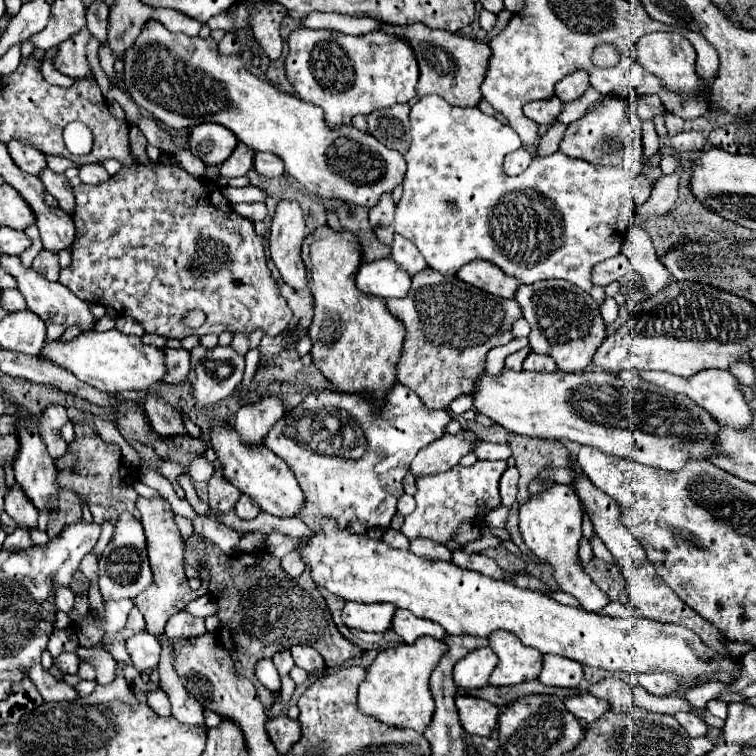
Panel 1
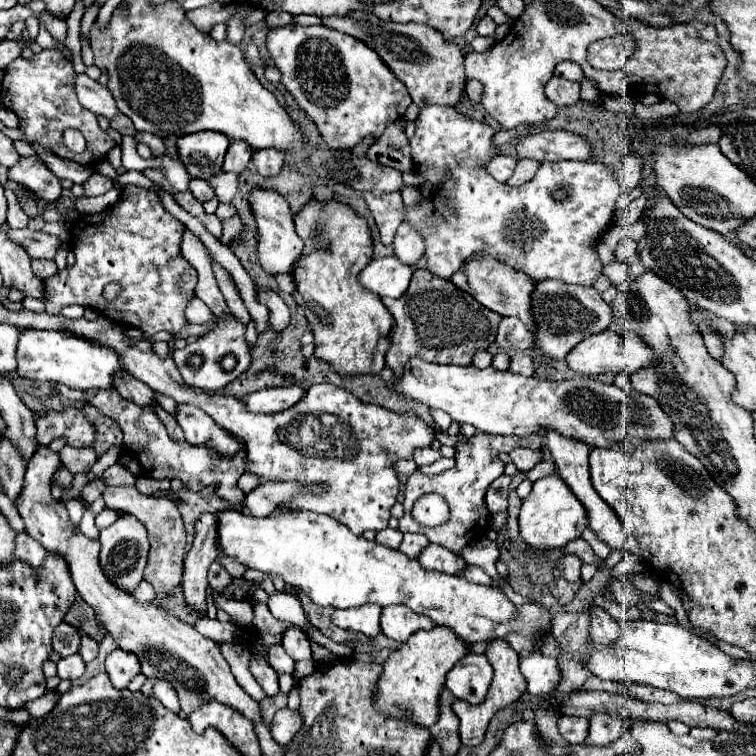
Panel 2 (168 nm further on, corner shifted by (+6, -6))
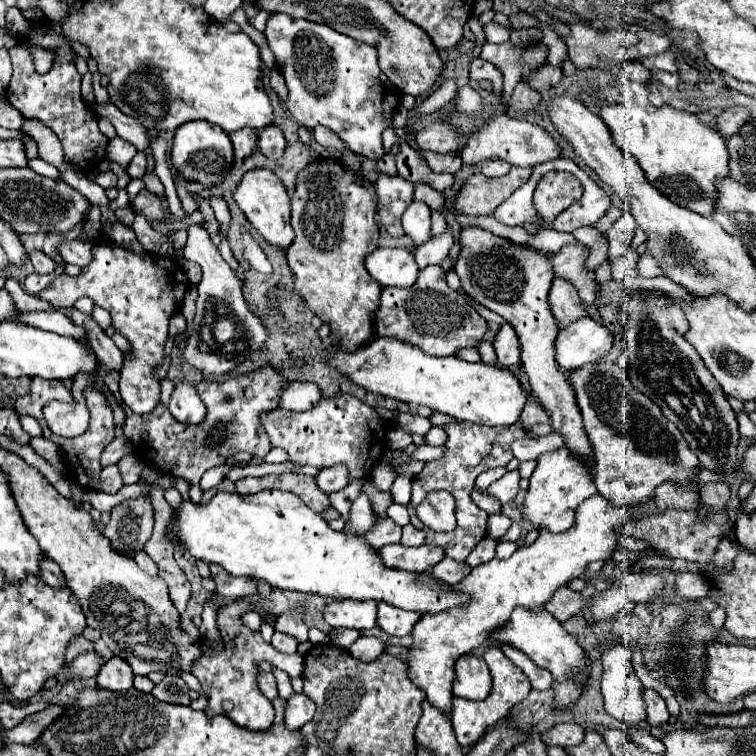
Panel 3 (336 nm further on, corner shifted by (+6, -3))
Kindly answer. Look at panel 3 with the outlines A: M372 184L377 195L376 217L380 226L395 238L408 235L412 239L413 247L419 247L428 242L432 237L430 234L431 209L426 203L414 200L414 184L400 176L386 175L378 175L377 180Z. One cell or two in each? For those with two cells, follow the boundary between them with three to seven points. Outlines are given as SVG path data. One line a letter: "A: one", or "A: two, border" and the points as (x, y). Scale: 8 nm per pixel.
A: two, border (413, 199), (400, 218), (400, 224), (405, 234)

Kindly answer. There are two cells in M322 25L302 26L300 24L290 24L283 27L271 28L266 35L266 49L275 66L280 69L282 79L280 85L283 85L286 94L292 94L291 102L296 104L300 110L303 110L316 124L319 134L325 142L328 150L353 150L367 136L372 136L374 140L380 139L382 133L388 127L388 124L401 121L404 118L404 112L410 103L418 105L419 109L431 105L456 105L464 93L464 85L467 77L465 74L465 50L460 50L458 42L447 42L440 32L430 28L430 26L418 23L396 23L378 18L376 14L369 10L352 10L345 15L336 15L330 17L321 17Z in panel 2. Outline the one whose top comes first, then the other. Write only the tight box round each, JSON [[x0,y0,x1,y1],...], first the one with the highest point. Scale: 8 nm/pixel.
[[321,10,467,109],[266,24,412,150]]

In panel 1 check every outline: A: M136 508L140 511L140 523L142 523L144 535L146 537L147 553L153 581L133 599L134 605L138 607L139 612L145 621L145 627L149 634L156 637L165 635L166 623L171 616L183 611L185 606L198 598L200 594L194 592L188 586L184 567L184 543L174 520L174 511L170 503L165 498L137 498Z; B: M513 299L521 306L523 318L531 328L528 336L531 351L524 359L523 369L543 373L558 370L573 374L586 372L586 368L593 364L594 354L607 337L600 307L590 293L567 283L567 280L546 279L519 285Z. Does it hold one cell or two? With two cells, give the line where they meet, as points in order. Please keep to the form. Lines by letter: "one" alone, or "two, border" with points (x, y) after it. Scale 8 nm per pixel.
A: one
B: two, border (531, 351), (547, 353), (555, 361), (558, 369)

